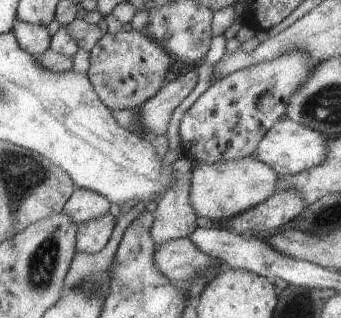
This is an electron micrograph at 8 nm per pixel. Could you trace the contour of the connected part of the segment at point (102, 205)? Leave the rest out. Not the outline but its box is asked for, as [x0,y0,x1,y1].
[63,188,110,224]

